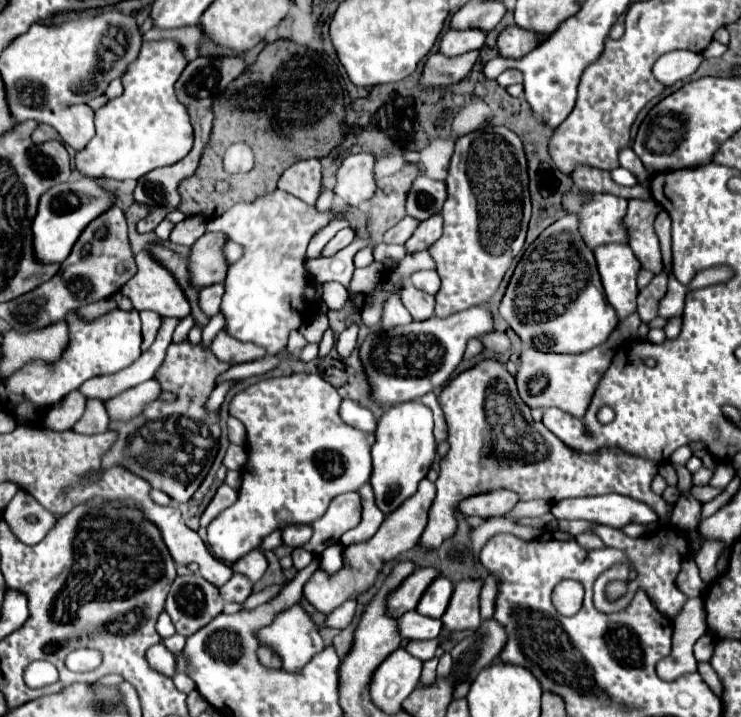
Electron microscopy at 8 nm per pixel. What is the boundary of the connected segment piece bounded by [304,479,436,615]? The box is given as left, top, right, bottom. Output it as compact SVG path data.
M422 479L420 485L418 485L418 491L408 499L404 501L396 511L392 511L384 523L380 525L380 529L376 531L376 535L368 541L362 541L362 543L354 543L354 545L348 545L344 547L344 565L340 571L336 571L334 575L328 575L326 571L320 571L316 569L314 575L306 581L304 585L304 597L324 615L330 615L336 607L340 607L346 599L350 597L358 597L360 593L368 591L376 577L380 575L382 567L388 563L388 561L394 561L396 557L400 557L402 553L410 551L412 547L416 547L416 543L420 541L420 535L426 527L426 521L428 521L428 507L430 503L434 501L434 495L436 495L436 485L428 479Z

